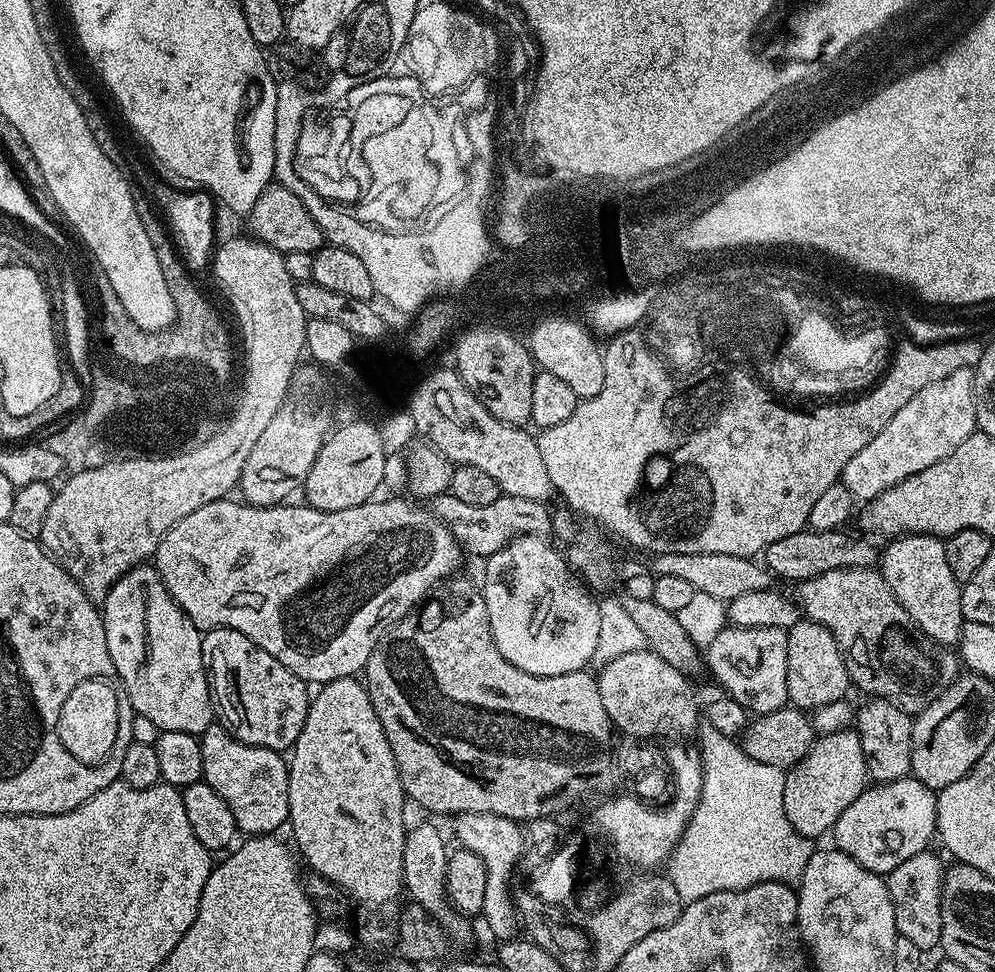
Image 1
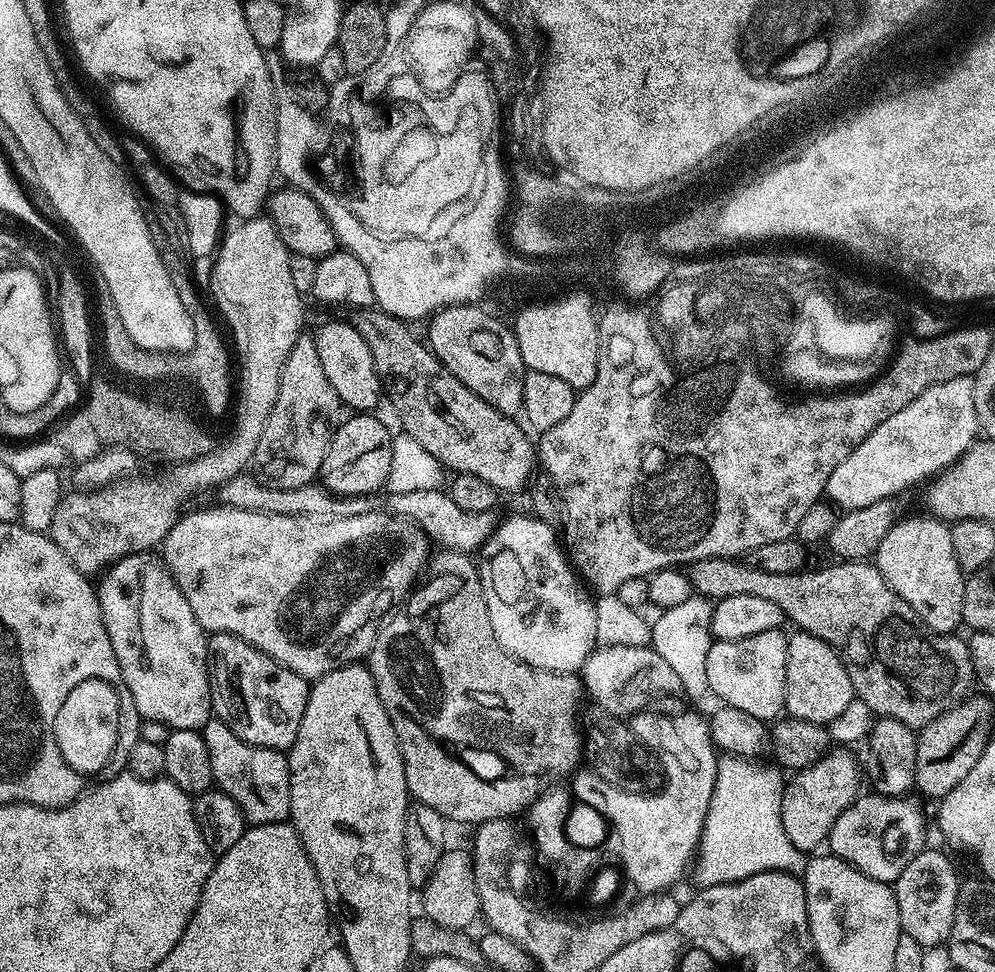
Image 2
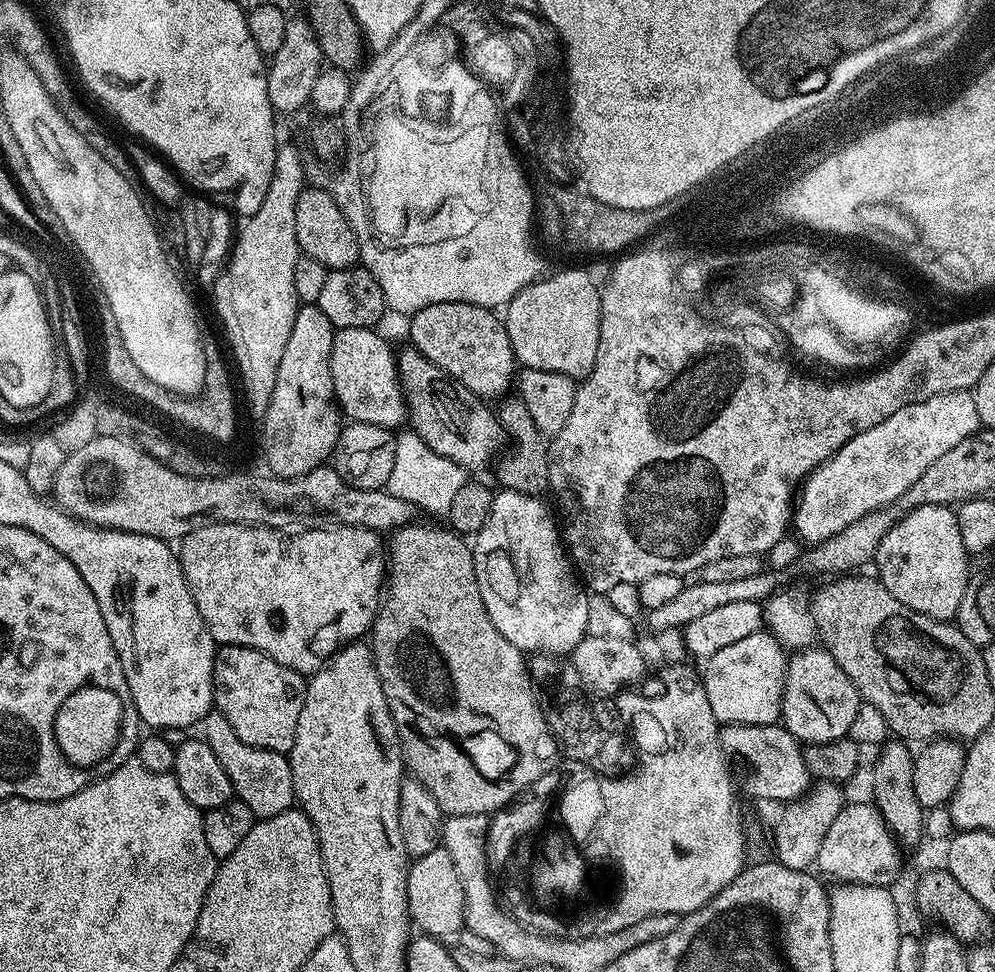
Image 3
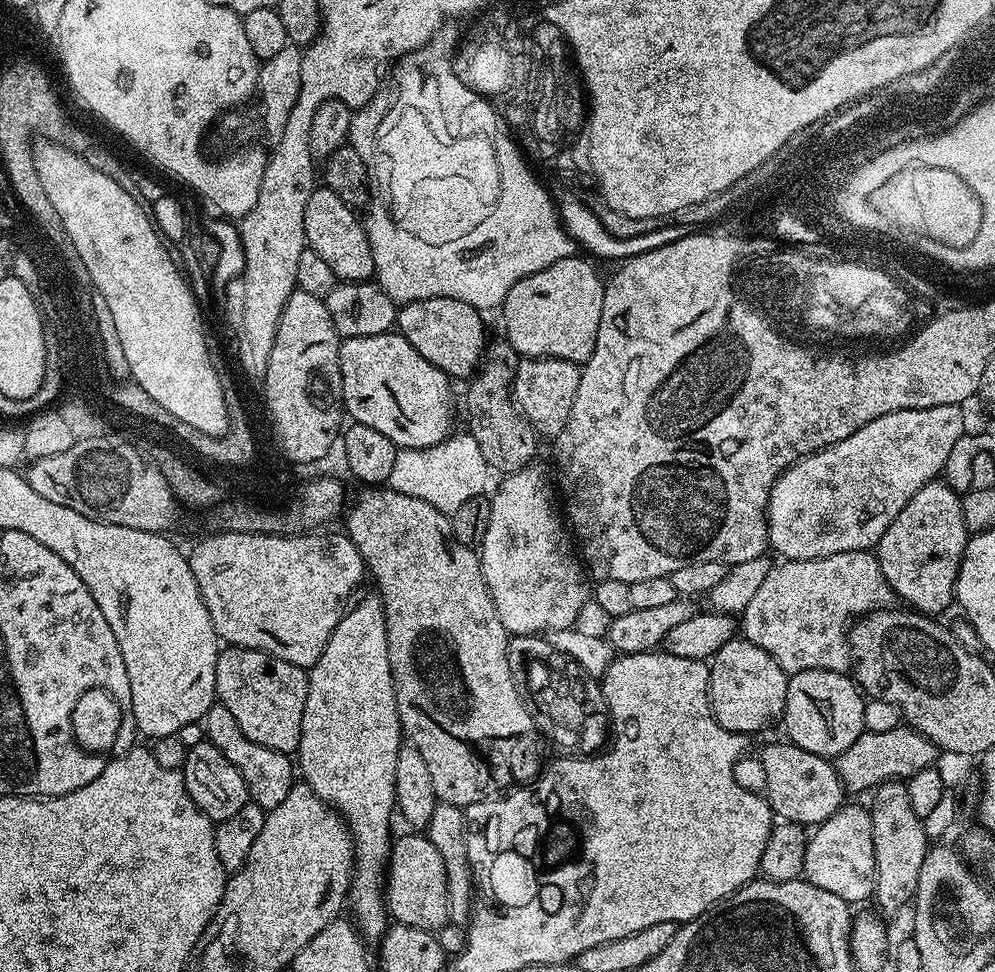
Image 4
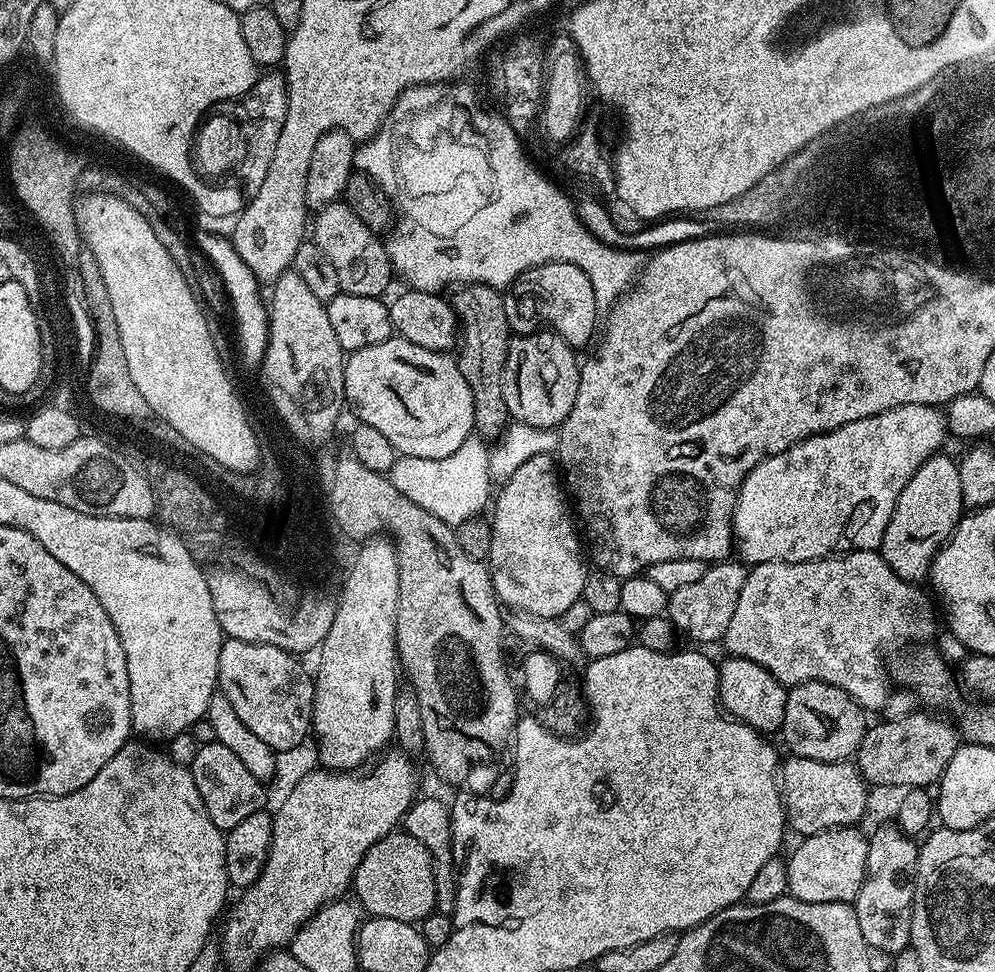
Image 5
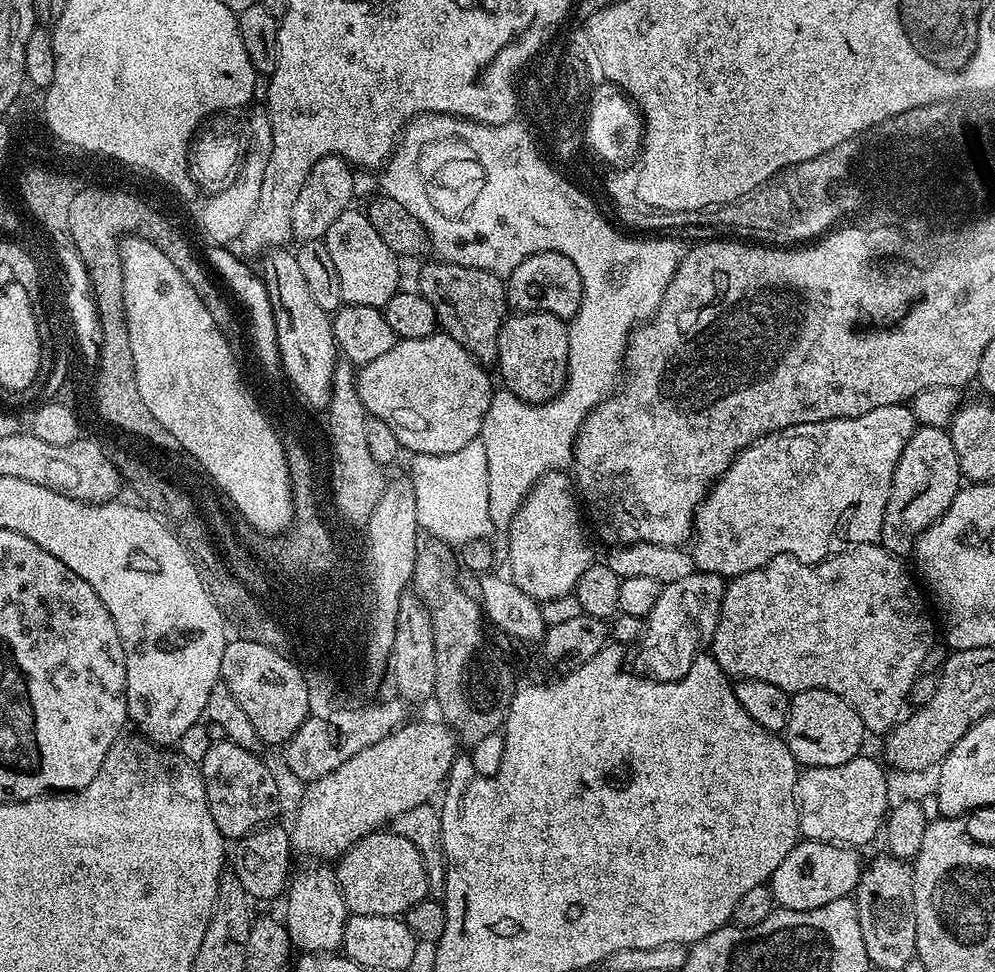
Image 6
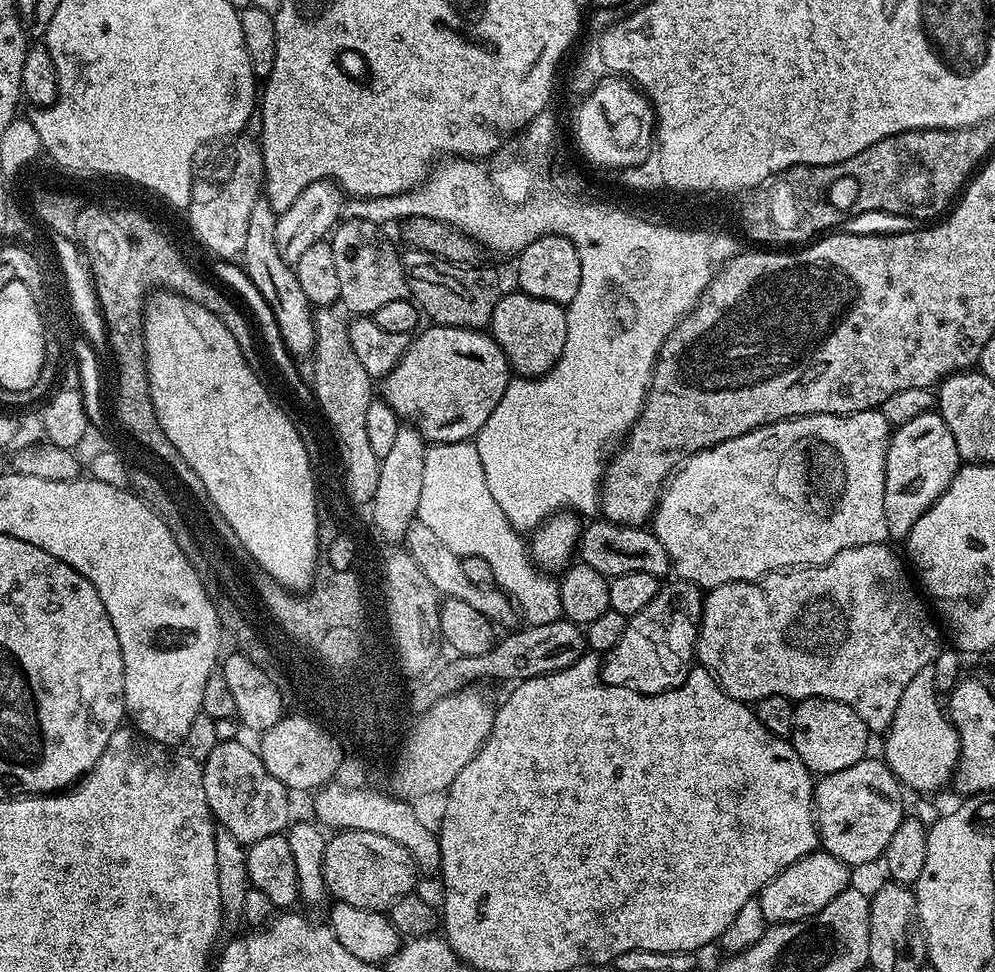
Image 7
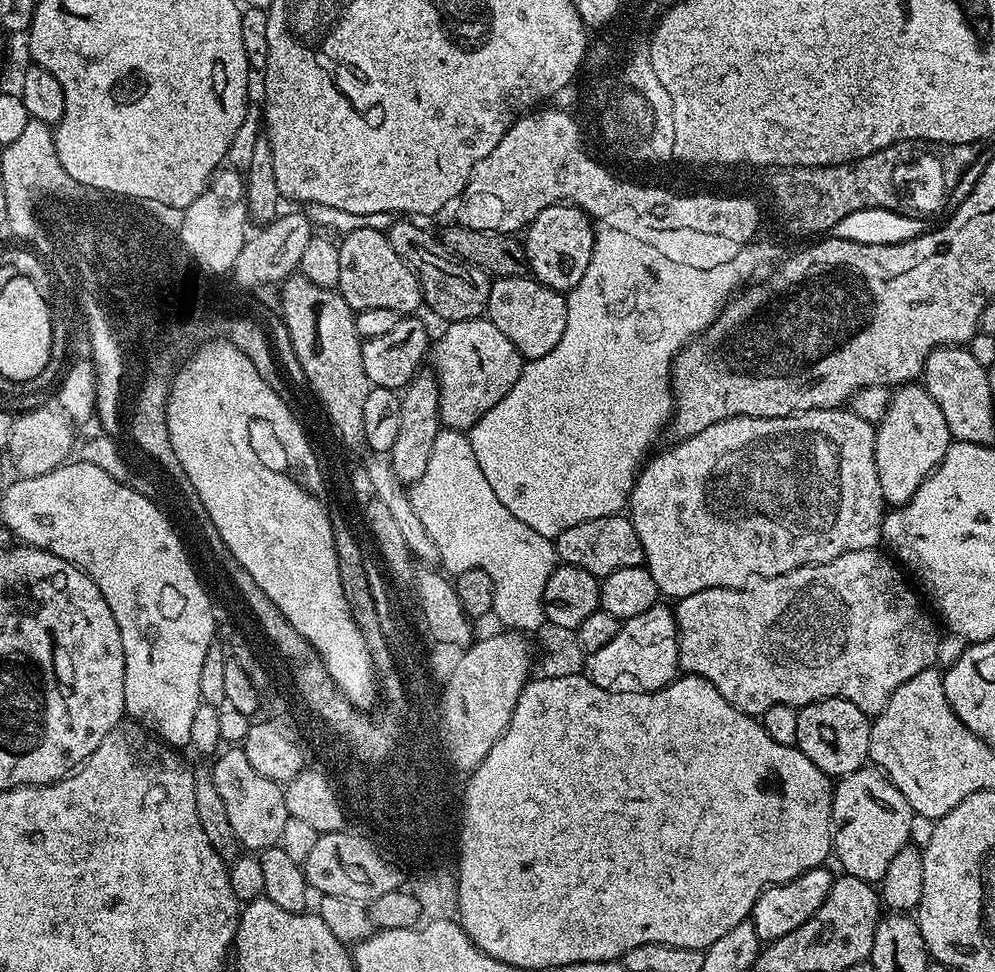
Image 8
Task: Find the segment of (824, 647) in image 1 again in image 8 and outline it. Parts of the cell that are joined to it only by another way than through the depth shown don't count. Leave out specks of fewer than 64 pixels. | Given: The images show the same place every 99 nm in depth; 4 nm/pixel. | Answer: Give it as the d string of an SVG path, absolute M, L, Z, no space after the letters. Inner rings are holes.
M835 696L834 698L826 698L819 700L813 704L806 704L798 711L798 738L795 747L800 749L802 754L806 754L806 758L810 758L810 762L814 762L814 766L818 766L818 770L822 770L829 778L839 778L850 774L854 770L865 767L869 763L868 751L870 750L870 730L873 721L862 710L858 710L858 706L854 706L854 702L843 700Z

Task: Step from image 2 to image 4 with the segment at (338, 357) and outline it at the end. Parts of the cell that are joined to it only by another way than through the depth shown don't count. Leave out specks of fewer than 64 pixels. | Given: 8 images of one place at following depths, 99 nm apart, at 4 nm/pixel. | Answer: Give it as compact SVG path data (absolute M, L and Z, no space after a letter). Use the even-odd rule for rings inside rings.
M399 331L370 334L370 338L343 337L340 342L340 369L342 382L340 394L347 415L357 424L365 424L378 434L386 434L397 449L429 448L447 440L452 428L452 384L453 381L438 366L426 362L410 342Z

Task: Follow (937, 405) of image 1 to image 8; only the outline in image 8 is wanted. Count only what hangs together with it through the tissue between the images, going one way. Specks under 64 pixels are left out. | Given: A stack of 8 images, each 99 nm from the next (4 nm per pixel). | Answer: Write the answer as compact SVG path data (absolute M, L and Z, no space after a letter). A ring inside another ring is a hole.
M843 407L819 408L782 418L735 416L722 422L714 422L714 426L706 426L706 430L698 430L698 434L673 445L673 448L658 453L656 457L653 455L641 467L630 493L630 519L642 542L644 564L654 578L661 597L679 598L711 588L743 588L752 579L780 576L796 571L802 565L825 564L844 553L877 547L881 541L886 505L878 481L877 463L874 462L876 430L873 424L858 418L858 414L850 410Z

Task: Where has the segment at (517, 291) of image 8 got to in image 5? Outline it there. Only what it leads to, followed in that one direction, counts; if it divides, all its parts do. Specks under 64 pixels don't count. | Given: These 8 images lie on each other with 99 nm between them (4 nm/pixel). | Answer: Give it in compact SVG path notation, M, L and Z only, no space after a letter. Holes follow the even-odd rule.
M541 330L517 335L509 342L509 356L506 358L504 394L506 410L515 423L535 428L559 429L564 419L574 410L574 398L578 398L581 361L576 360L577 349L569 346L557 332Z

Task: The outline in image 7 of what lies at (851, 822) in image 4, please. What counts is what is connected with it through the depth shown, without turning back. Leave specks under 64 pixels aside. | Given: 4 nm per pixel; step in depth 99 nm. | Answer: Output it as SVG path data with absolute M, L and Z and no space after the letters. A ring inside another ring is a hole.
M817 850L803 856L798 862L786 866L758 894L762 914L769 925L808 920L822 911L838 894L849 887L849 865L843 864L829 852Z

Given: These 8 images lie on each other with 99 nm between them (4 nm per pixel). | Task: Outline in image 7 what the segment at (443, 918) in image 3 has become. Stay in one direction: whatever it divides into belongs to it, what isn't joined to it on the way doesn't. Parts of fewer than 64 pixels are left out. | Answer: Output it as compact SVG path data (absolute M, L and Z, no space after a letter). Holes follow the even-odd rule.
M340 830L336 837L328 840L324 851L322 870L324 871L324 886L329 893L336 895L341 904L349 904L355 908L369 908L375 912L391 909L396 901L413 891L418 877L418 869L412 863L412 856L398 842L390 842L390 838L382 838L382 834L370 834L366 830Z

